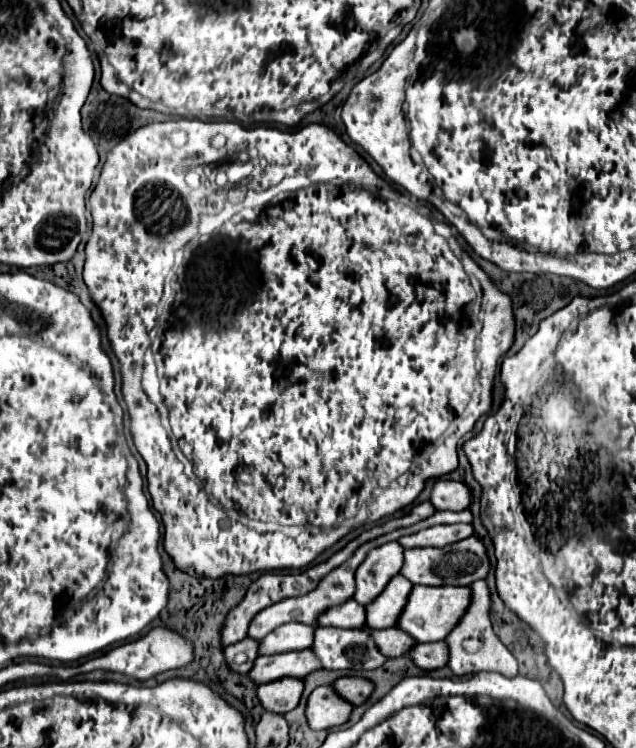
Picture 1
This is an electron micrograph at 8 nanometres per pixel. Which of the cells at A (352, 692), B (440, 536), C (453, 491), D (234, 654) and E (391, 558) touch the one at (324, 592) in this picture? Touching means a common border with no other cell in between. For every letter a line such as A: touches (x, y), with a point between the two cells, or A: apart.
A: apart
B: touches (433, 526)
C: touches (452, 510)
D: touches (253, 638)
E: touches (362, 562)

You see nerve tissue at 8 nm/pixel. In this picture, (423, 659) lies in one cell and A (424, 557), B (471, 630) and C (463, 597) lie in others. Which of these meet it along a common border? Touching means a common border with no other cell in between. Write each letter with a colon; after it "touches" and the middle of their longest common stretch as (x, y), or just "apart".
A: apart
B: touches (448, 651)
C: touches (431, 641)

